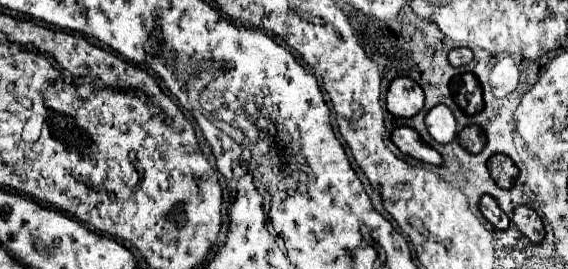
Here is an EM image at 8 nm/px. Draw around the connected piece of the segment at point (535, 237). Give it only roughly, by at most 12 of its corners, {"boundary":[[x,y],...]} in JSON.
{"boundary":[[516,207],[512,221],[532,243],[544,239],[532,207]]}

